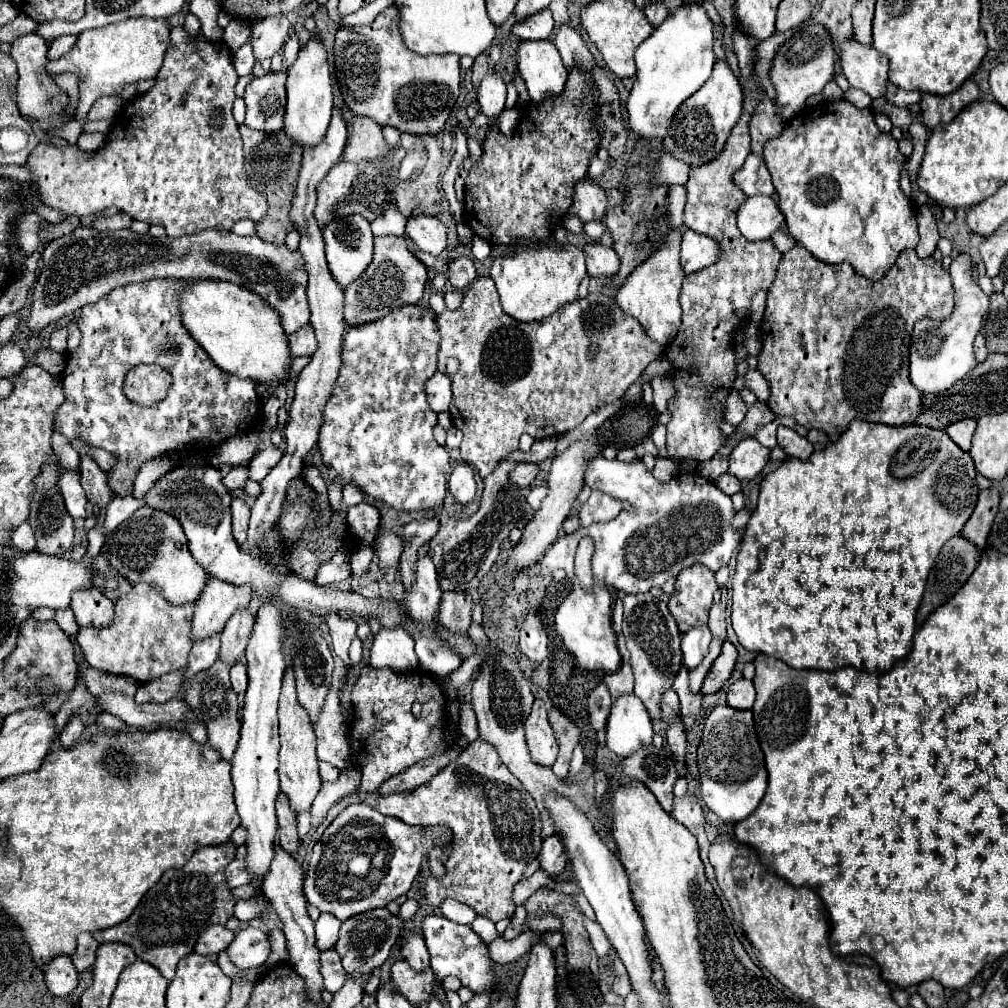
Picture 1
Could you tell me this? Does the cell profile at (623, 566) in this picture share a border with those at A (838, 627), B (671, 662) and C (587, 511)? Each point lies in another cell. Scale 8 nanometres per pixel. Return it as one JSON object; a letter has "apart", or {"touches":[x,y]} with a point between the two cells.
{"A":{"touches":[741,540]},"B":{"touches":[637,592]},"C":{"touches":[610,495]}}

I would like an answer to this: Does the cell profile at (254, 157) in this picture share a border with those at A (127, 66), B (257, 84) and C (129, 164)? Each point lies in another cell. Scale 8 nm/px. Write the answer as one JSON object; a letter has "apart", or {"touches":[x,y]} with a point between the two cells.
{"A":"apart","B":{"touches":[261,130]},"C":{"touches":[247,178]}}

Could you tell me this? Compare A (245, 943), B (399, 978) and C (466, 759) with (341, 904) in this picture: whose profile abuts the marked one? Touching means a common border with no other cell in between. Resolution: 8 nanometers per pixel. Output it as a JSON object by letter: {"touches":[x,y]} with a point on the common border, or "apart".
{"A":"apart","B":"apart","C":{"touches":[396,818]}}

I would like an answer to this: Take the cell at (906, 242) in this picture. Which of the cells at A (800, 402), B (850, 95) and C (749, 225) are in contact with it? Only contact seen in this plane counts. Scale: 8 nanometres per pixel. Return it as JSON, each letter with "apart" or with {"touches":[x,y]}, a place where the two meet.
{"A":{"touches":[851,264]},"B":{"touches":[855,105]},"C":{"touches":[780,209]}}

